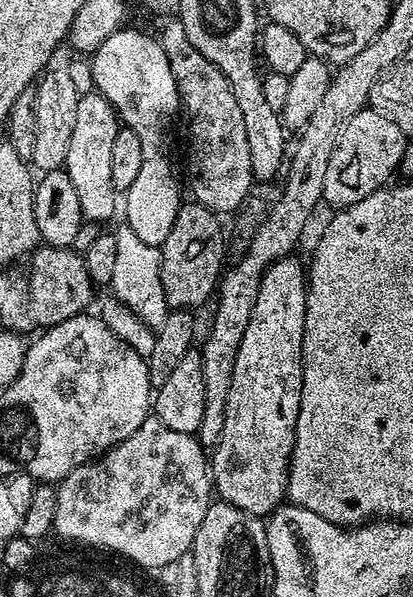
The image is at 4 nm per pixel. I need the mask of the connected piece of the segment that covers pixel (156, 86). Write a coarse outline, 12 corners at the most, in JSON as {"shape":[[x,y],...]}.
{"shape":[[119,29],[89,56],[144,162],[125,226],[158,247],[184,202],[180,115],[161,42]]}

